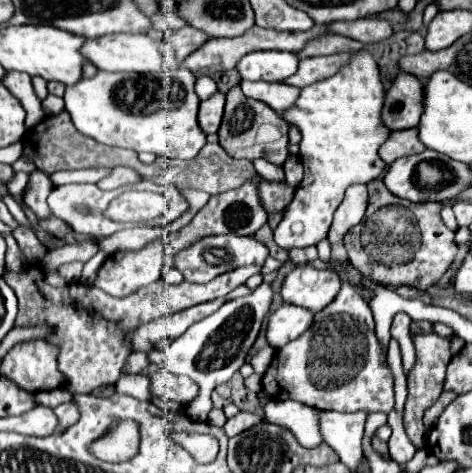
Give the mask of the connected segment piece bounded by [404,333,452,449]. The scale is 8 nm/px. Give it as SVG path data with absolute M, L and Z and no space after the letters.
M434 333L416 335L414 345L416 345L416 367L408 375L408 399L406 399L406 409L404 409L404 427L414 447L422 449L426 445L426 427L422 423L422 415L428 407L436 403L436 399L444 391L444 373L446 373L446 365L452 359L452 355L450 355L450 341L440 339Z

